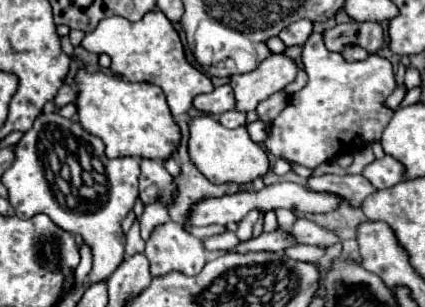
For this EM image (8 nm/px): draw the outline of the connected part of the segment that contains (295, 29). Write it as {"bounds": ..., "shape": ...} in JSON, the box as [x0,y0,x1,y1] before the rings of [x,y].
{"bounds":[279,19,313,47],"shape":[[[299,19],[291,25],[287,25],[281,33],[279,33],[279,39],[289,47],[289,45],[303,45],[307,41],[307,37],[311,35],[313,31],[313,25],[311,21],[307,19]]]}

